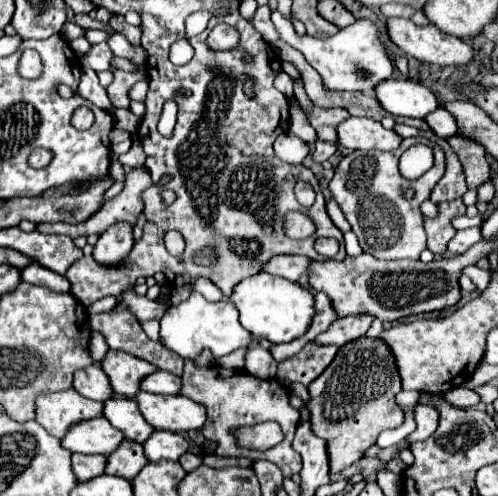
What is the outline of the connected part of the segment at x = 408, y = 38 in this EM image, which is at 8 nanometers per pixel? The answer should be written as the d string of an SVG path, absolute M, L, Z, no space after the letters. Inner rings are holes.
M387 19L389 39L409 57L435 65L465 65L473 57L473 49L459 37L439 31L435 25L415 25L413 21Z

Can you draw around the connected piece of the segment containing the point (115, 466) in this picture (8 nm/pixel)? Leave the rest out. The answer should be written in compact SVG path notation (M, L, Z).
M123 439L119 443L119 447L111 455L107 455L105 473L107 475L119 475L123 479L133 479L145 463L147 463L147 459L143 457L141 443Z

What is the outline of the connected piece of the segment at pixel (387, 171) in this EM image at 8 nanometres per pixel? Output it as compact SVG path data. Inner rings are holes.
M411 137L403 139L403 143L389 153L383 151L353 151L345 155L335 169L335 177L329 183L331 195L339 203L341 211L345 213L347 221L351 223L353 233L359 237L359 243L363 251L371 253L379 259L419 259L421 251L427 247L427 235L423 229L423 215L419 211L419 205L429 199L431 189L445 173L445 153L443 149L433 143L427 137ZM423 143L433 149L435 163L433 167L419 177L417 181L405 181L399 175L397 163L403 151L407 151L411 145ZM413 189L415 197L405 199L403 191Z

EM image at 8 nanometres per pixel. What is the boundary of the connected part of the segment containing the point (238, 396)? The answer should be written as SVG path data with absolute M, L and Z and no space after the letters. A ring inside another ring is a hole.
M185 361L185 373L181 377L183 385L179 395L185 395L193 399L199 405L205 405L207 409L207 421L203 425L203 435L207 441L215 443L215 453L217 455L227 455L227 457L249 457L251 461L255 459L267 459L275 463L285 477L291 477L299 473L301 469L301 455L291 447L297 423L299 423L299 411L295 411L289 405L289 393L287 389L271 379L271 381L261 381L245 371L235 371L235 369L223 369L219 365L197 365L195 361ZM263 421L277 421L281 431L283 431L283 441L267 451L257 451L257 449L245 449L239 447L235 439L235 431L241 427L251 427Z

